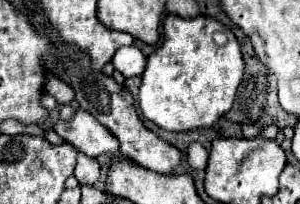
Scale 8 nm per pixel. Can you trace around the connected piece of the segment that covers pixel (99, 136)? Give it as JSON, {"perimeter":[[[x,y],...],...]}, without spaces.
{"perimeter":[[[76,109],[74,119],[68,123],[58,121],[56,133],[88,157],[120,155],[118,141],[110,135],[110,131],[106,131],[106,127],[102,127],[102,123],[98,123],[98,119],[94,119],[84,109]]]}

